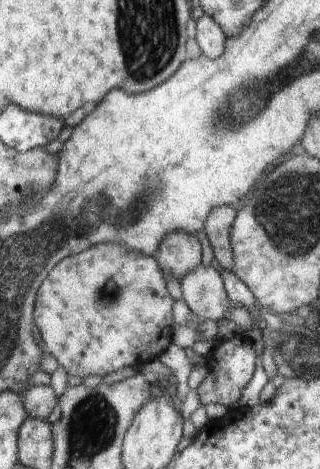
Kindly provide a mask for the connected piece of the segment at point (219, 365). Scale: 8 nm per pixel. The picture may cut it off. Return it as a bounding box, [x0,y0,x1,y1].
[197,333,257,408]

